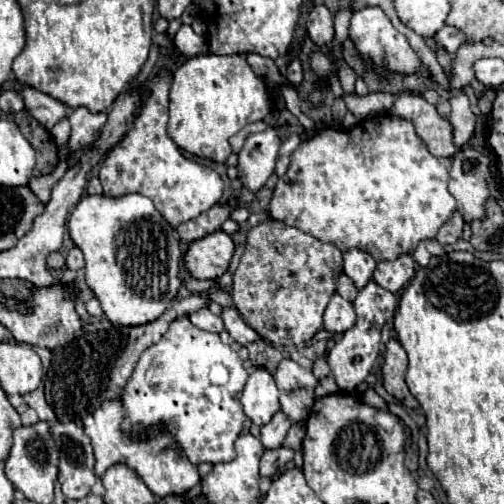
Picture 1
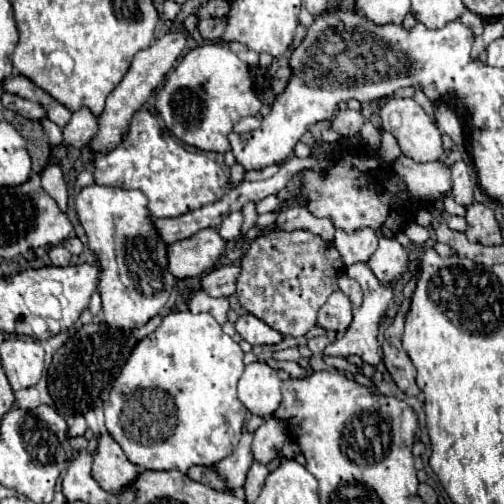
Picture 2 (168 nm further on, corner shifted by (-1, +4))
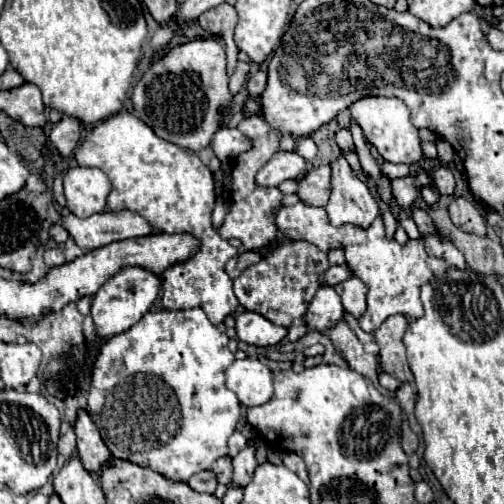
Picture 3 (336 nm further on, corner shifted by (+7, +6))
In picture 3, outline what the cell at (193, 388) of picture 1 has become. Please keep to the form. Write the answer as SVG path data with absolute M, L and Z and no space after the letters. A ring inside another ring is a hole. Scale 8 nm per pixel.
M196 307L196 309L182 309L182 311L148 311L132 329L118 333L114 337L110 337L104 343L104 349L100 349L100 357L96 359L94 371L92 371L92 385L90 385L90 395L88 395L88 405L90 405L90 415L92 421L96 423L96 427L100 429L100 435L106 443L106 447L110 449L110 453L116 459L124 459L124 461L132 461L136 465L142 467L150 467L152 471L158 471L174 481L188 481L194 473L210 469L212 463L220 457L224 457L228 453L228 439L230 433L234 433L236 423L240 419L240 403L236 399L236 395L226 387L226 369L234 363L234 353L228 349L228 337L226 333L222 333L216 325L210 323L210 319L206 317L206 313Z

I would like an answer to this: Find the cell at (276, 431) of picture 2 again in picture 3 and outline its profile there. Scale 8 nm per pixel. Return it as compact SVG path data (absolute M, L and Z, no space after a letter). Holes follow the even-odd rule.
M250 439L248 445L232 459L232 467L234 467L234 477L232 477L232 485L240 485L246 487L248 481L252 479L254 469L258 467L256 463L256 439Z

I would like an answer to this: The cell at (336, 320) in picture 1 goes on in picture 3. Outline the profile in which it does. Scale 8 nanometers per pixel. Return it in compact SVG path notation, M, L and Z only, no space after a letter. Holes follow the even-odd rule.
M322 285L318 289L316 297L312 299L312 303L308 307L308 313L304 315L306 325L320 333L334 327L342 317L344 317L342 301L340 301L338 293L334 291L334 287L330 287L330 285Z

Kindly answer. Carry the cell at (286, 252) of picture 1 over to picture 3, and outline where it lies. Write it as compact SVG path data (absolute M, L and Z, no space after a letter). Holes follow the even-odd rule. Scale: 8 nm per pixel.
M282 241L270 247L258 263L250 265L234 279L234 293L246 311L260 313L274 325L290 327L296 319L304 317L314 293L322 285L320 277L328 267L326 253L316 245L308 241Z

